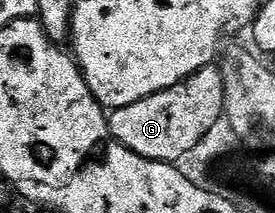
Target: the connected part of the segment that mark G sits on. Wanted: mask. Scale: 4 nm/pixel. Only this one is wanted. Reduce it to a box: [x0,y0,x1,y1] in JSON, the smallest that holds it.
[108,65,225,164]

